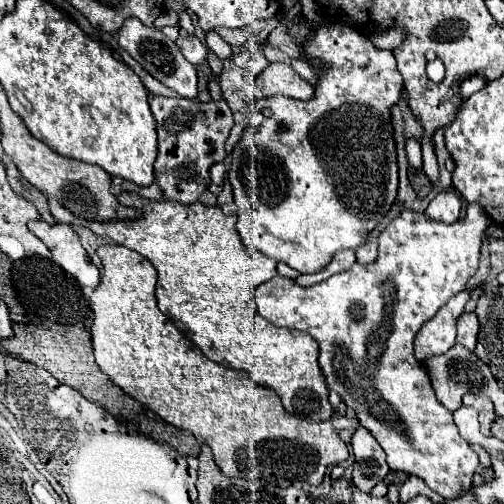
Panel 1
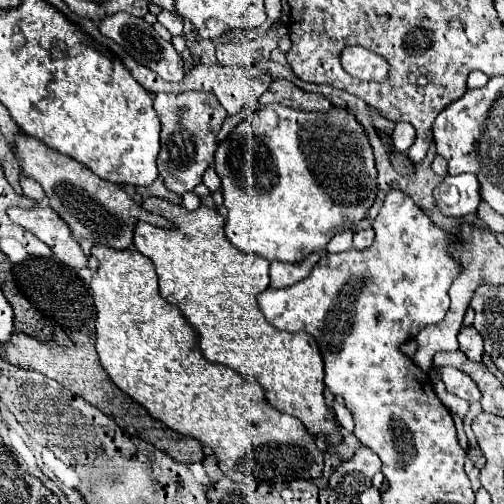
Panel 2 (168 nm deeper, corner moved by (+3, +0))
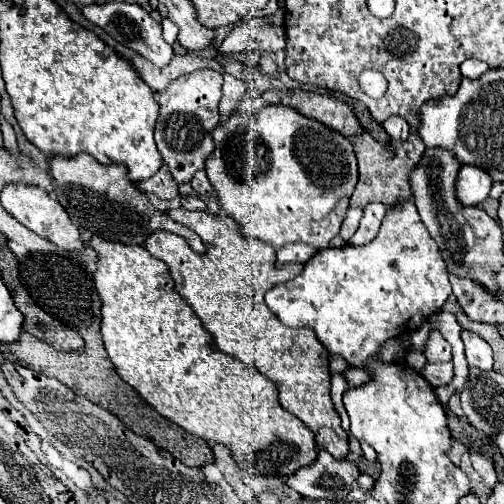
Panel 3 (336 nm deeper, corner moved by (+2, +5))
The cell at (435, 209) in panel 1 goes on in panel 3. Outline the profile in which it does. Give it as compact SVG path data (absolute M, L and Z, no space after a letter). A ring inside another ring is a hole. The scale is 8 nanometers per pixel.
M461 166L455 182L455 196L457 202L463 206L477 206L481 204L491 190L491 180L487 172L483 172L477 166Z

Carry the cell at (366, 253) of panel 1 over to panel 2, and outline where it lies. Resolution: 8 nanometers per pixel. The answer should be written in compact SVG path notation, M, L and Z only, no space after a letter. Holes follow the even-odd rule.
M372 227L356 231L356 235L354 235L354 247L356 249L366 249L372 245L372 241L374 241L374 229Z

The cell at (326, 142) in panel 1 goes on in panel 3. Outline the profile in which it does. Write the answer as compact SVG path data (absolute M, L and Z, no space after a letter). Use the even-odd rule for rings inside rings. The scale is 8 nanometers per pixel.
M265 106L255 114L231 114L229 120L217 124L211 132L215 150L205 162L207 176L217 192L223 210L241 226L241 230L273 248L303 242L317 250L327 248L329 240L341 226L345 212L349 210L349 198L359 180L357 156L353 142L347 136L339 136L325 124L305 118L289 106Z

